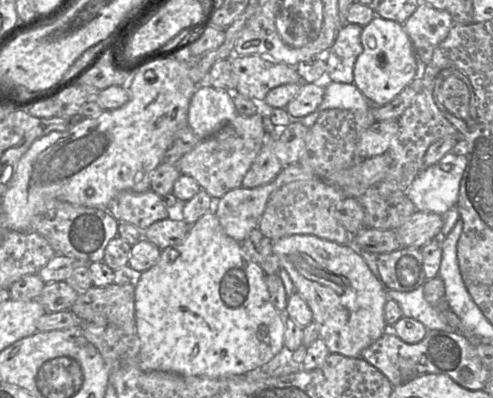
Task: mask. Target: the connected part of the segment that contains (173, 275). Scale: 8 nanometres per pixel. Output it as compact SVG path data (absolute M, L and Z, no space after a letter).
M213 210L190 225L188 234L181 244L169 246L161 251L159 260L150 269L141 273L134 281L136 330L141 341L138 366L143 371L164 371L181 376L204 376L220 378L241 375L269 362L283 348L285 315L278 312L270 301L265 283L266 274L244 251L241 243L226 235Z

